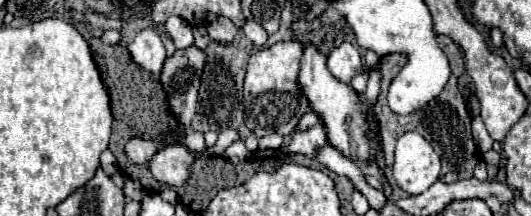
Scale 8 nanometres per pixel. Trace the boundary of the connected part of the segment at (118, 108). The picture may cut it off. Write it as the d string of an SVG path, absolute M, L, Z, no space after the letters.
M76 24L76 26L80 30L80 34L92 46L92 54L94 54L96 66L100 70L102 82L104 82L104 86L108 90L108 96L110 96L110 110L112 110L114 122L112 122L112 136L110 136L110 146L108 148L114 152L120 170L126 172L130 178L138 178L142 182L142 186L146 188L146 192L162 192L164 186L160 182L156 182L156 178L148 172L148 164L132 164L124 156L124 144L136 134L144 134L148 138L156 138L160 134L176 132L178 124L176 124L174 116L168 112L166 96L164 96L164 90L160 88L158 76L152 74L152 72L144 74L144 70L138 64L132 62L126 47L102 44L100 38L94 40L94 34L92 34L90 28L86 28L84 24Z

